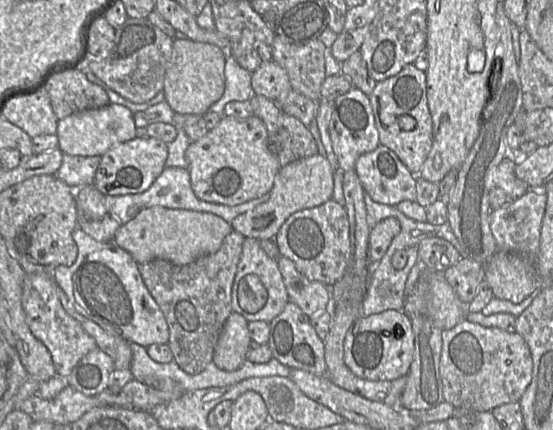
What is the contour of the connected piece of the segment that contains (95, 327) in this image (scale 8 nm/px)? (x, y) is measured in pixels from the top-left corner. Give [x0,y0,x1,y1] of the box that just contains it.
[58,289,132,370]

